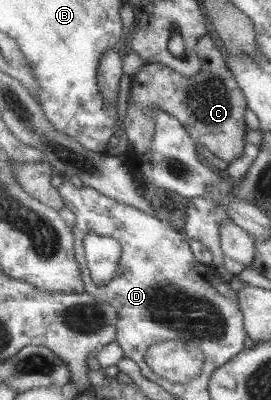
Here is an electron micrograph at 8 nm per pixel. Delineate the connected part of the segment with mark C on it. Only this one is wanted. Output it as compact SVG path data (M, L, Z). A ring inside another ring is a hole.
M214 33L203 36L196 50L203 62L203 71L195 76L187 77L159 61L147 61L139 73L132 75L129 114L124 118L129 150L137 150L141 154L151 150L151 142L155 138L154 112L159 109L178 117L196 144L205 144L219 158L232 163L243 156L248 131L245 108L250 108L246 93L239 86L227 63L226 50Z

